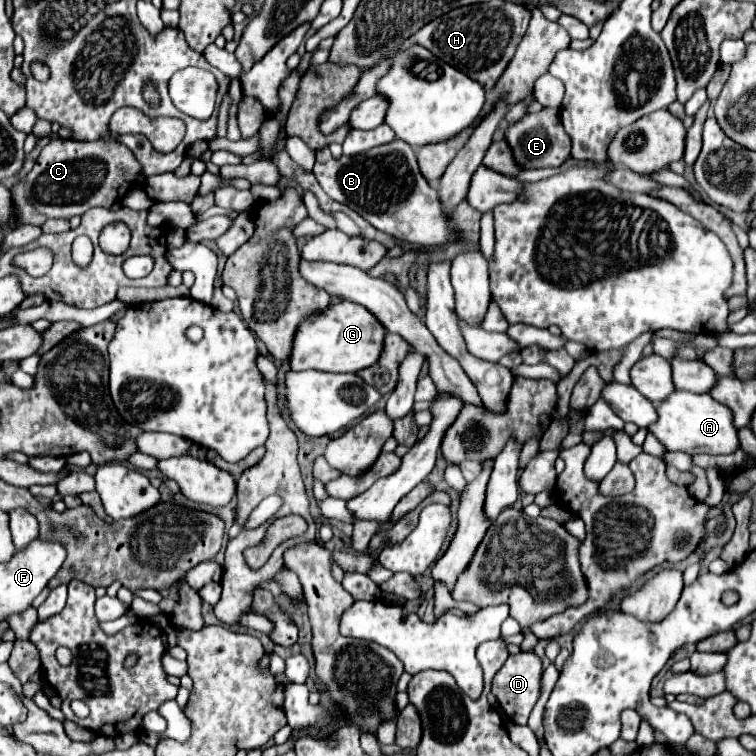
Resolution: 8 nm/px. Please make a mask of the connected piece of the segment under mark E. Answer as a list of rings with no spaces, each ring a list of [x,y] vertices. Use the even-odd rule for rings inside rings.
[[[542,109],[540,113],[530,113],[518,123],[506,129],[506,141],[510,143],[516,163],[522,169],[544,169],[544,167],[558,167],[570,155],[570,137],[566,135],[560,123],[558,109]]]

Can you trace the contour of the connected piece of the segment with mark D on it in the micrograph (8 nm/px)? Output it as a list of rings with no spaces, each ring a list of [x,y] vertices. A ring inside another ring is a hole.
[[[516,653],[506,659],[502,669],[496,673],[494,683],[492,683],[491,692],[496,697],[498,703],[514,723],[526,725],[532,707],[536,705],[540,697],[540,681],[542,681],[542,659],[534,653]]]

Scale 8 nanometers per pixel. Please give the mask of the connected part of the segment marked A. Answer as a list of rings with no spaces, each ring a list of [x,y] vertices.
[[[674,391],[666,401],[656,405],[658,421],[650,425],[650,431],[668,451],[682,451],[690,455],[726,455],[740,447],[738,429],[734,427],[732,411],[712,399],[710,395],[696,395],[688,391]]]

